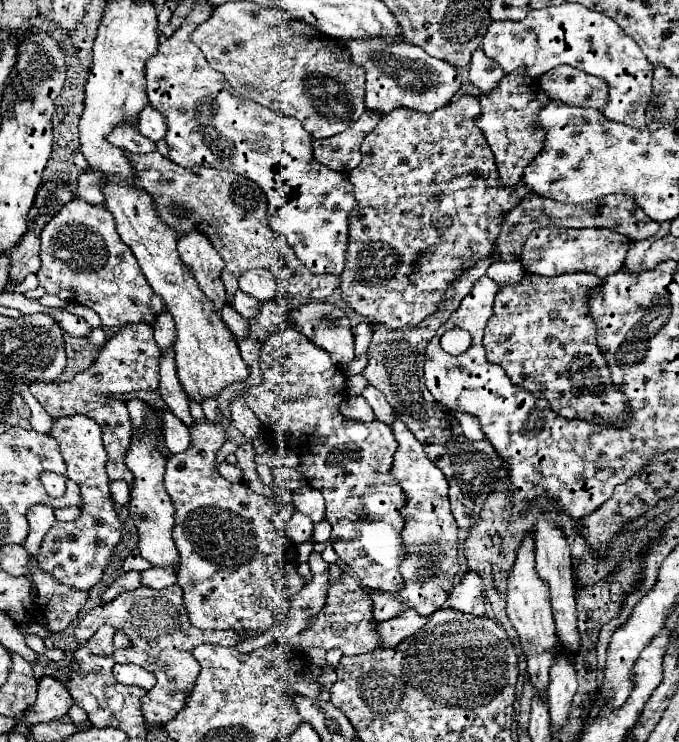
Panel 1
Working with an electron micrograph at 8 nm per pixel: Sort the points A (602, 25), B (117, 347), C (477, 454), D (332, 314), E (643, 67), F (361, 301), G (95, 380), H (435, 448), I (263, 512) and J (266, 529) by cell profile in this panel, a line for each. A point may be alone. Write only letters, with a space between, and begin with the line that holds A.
A E
B G
C H
D
F
I J

